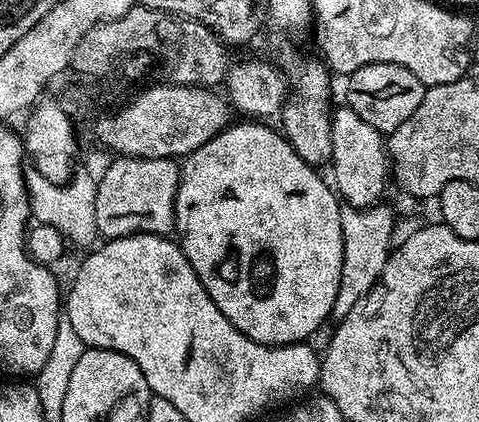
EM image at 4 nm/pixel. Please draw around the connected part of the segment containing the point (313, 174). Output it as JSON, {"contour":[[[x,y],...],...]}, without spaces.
{"contour":[[[242,119],[242,122],[231,123],[225,129],[219,131],[212,139],[208,139],[206,143],[201,145],[196,151],[192,151],[189,157],[181,162],[180,172],[178,175],[178,190],[176,191],[176,199],[174,200],[174,229],[176,230],[176,240],[182,247],[182,253],[188,259],[188,263],[192,263],[192,267],[196,271],[196,275],[200,279],[200,283],[204,283],[204,287],[208,291],[208,295],[212,299],[212,303],[216,303],[219,311],[225,315],[236,328],[248,335],[248,339],[252,339],[261,345],[296,345],[305,342],[306,337],[310,337],[322,324],[326,321],[326,316],[329,318],[334,312],[334,304],[336,303],[336,291],[340,291],[340,271],[344,263],[344,235],[342,234],[342,210],[343,206],[340,204],[339,198],[336,196],[335,190],[321,177],[319,170],[315,166],[304,163],[304,159],[300,159],[300,155],[296,155],[294,148],[288,144],[285,136],[277,128],[269,129],[269,124],[259,123],[254,119]]]}

